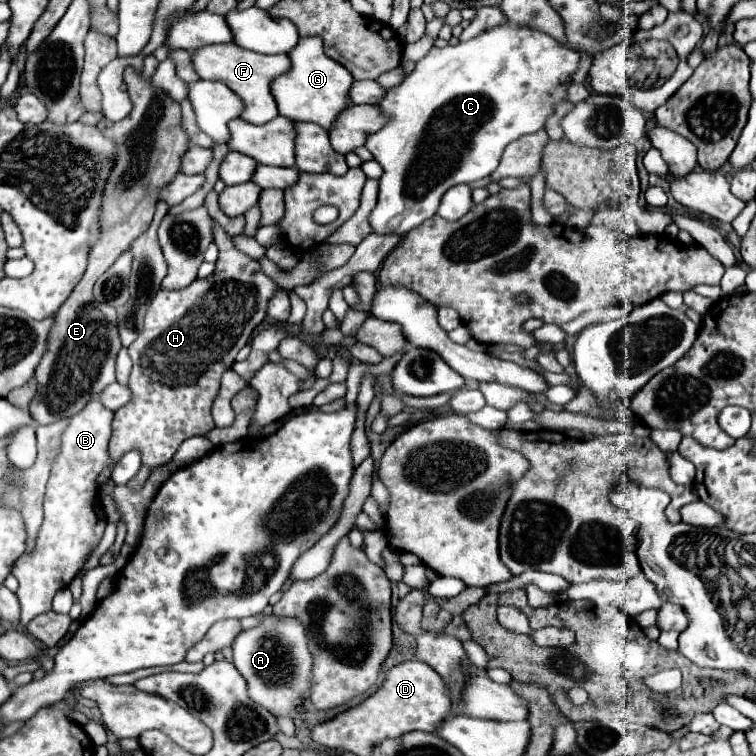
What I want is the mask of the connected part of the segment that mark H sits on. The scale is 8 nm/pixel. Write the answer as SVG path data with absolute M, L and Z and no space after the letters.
M213 223L213 243L219 247L215 271L205 279L193 281L187 289L159 291L145 315L145 331L129 347L129 355L133 359L129 387L133 397L127 405L115 411L113 433L109 441L111 465L97 479L99 495L125 453L139 451L141 463L149 469L157 469L171 461L185 439L193 435L207 435L215 427L211 407L221 387L221 375L235 363L235 355L245 343L249 343L253 329L267 315L267 301L275 293L277 283L261 271L261 265L255 259L239 253L231 235L217 223Z

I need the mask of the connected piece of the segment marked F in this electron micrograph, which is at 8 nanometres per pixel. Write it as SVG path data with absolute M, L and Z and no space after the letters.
M219 43L219 45L205 45L201 49L195 49L191 55L191 61L199 77L223 81L233 93L239 93L245 105L241 119L253 125L263 125L279 115L275 99L269 91L269 83L291 67L291 61L287 55L261 55L255 51L247 51L235 43Z

